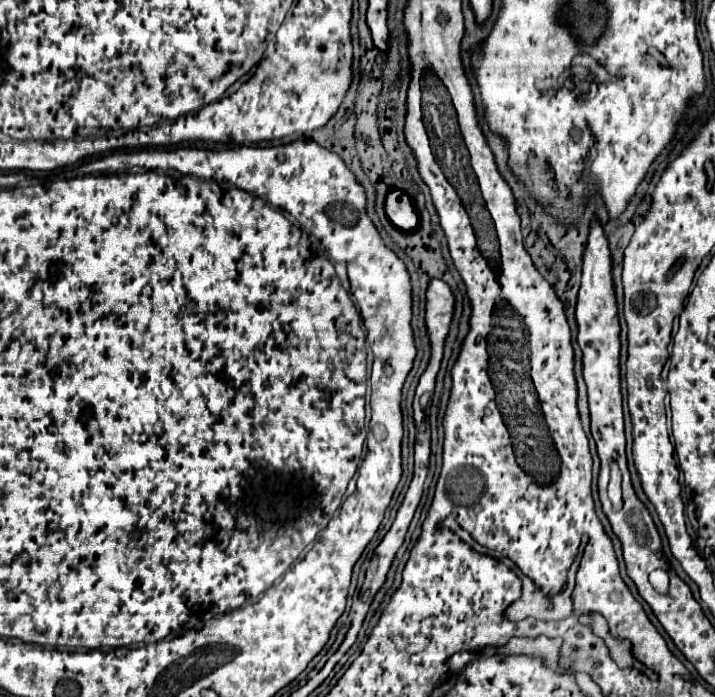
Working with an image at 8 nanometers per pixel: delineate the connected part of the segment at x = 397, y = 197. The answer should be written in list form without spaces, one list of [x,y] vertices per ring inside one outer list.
[[[390,190],[386,196],[386,214],[392,224],[404,232],[416,232],[420,216],[410,200],[410,196],[402,190]]]

